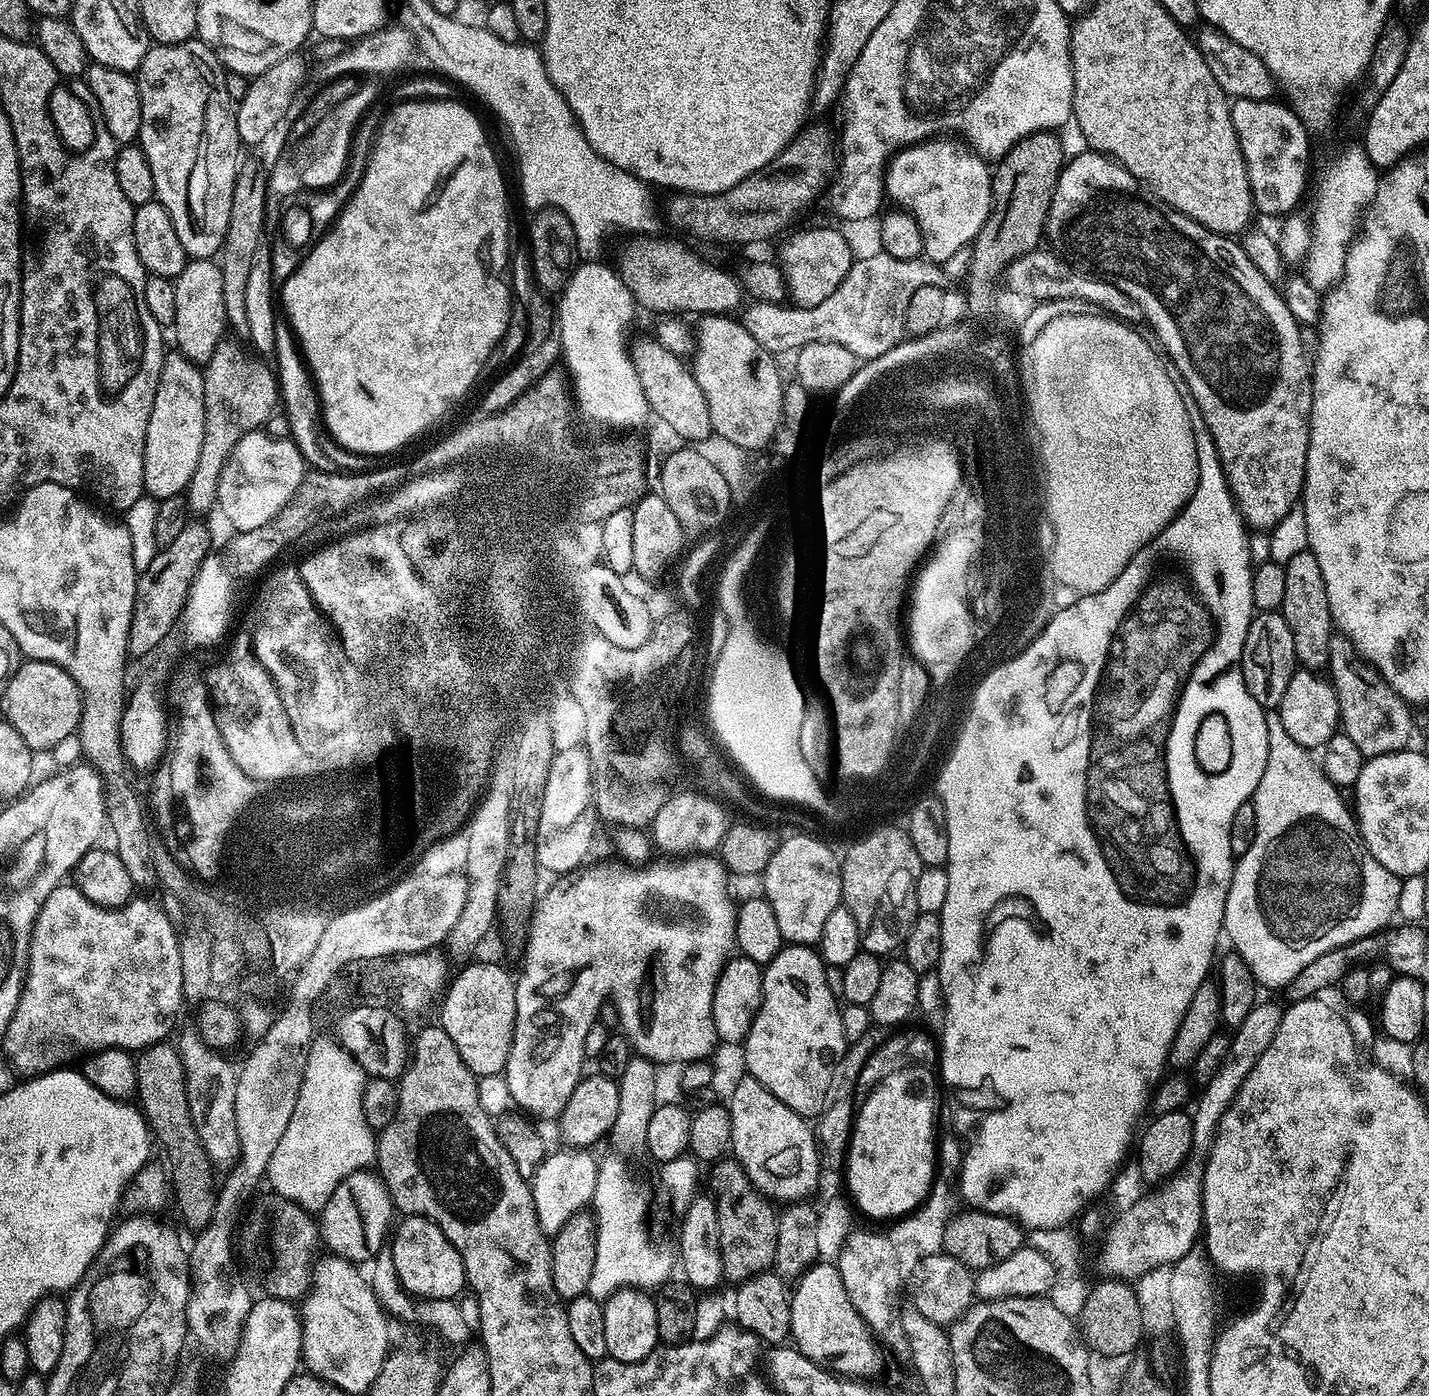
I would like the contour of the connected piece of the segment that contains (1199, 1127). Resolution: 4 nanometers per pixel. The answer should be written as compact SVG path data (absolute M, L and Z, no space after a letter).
M1257 1003L1255 1008L1246 1014L1246 1018L1241 1024L1235 1025L1231 1033L1232 1045L1228 1051L1226 1062L1222 1066L1220 1073L1215 1076L1211 1082L1203 1089L1200 1101L1195 1101L1196 1112L1191 1113L1192 1118L1192 1143L1200 1152L1212 1153L1212 1143L1216 1137L1216 1130L1220 1127L1220 1120L1226 1114L1226 1110L1234 1102L1242 1082L1254 1070L1256 1060L1262 1058L1266 1046L1274 1042L1274 1034L1278 1034L1278 1026L1284 1017L1284 1008L1276 1004Z

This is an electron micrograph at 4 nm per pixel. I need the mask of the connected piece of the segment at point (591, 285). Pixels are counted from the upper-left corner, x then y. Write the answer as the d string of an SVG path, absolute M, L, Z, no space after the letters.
M600 262L577 263L559 293L558 340L560 336L575 403L596 420L609 420L620 430L632 430L650 416L626 340L624 344L624 324L631 322L638 305L616 268L596 263Z

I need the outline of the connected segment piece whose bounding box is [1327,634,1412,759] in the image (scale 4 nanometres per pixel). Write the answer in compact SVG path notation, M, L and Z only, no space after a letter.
M1342 634L1332 637L1327 669L1338 698L1341 729L1365 759L1403 751L1412 736L1411 707Z

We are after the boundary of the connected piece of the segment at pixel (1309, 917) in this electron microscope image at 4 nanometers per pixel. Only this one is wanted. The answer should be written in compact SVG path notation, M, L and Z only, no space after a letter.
M1265 711L1264 717L1266 718L1266 742L1268 743L1266 770L1262 770L1262 778L1258 782L1256 793L1252 795L1250 801L1254 806L1254 814L1256 815L1256 833L1254 834L1254 842L1250 842L1250 850L1246 850L1246 854L1239 856L1232 869L1230 890L1226 894L1222 932L1226 940L1228 936L1229 942L1232 943L1229 945L1244 959L1246 966L1250 966L1257 985L1264 987L1265 984L1268 988L1284 990L1294 978L1294 974L1299 974L1305 966L1314 962L1314 958L1318 958L1321 954L1326 954L1338 946L1346 946L1350 942L1361 940L1367 936L1375 936L1377 932L1387 929L1393 923L1392 915L1395 914L1396 907L1400 904L1402 880L1390 870L1386 870L1386 866L1382 866L1382 862L1378 862L1378 858L1374 858L1374 854L1370 854L1366 842L1360 837L1360 826L1356 823L1353 809L1341 796L1341 789L1330 783L1328 775L1324 773L1317 757L1315 760L1312 757L1315 755L1309 749L1303 748L1301 744L1294 742L1294 738L1290 738L1286 726L1282 726L1279 711Z

